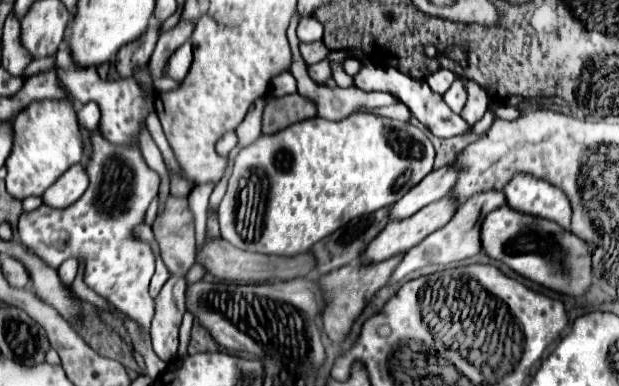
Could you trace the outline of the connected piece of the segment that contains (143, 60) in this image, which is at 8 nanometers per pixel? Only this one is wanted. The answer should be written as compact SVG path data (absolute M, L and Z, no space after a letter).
M153 18L151 20L151 28L147 28L147 32L135 40L135 44L127 44L127 48L121 48L117 52L117 72L121 78L129 78L135 74L137 68L147 66L147 60L153 54L153 48L157 44L159 38L159 22Z

